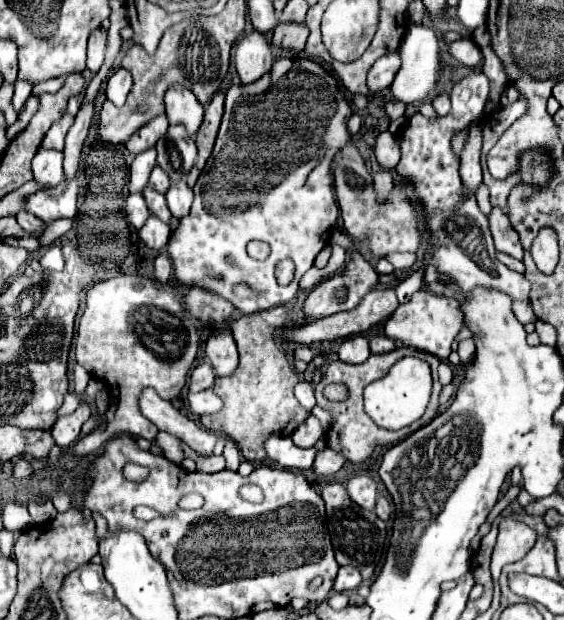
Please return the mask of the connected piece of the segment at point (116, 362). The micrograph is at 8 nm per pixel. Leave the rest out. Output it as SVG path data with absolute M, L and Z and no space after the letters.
M118 275L90 287L76 337L76 359L92 377L102 379L110 387L112 405L106 411L104 431L82 437L74 451L86 455L106 445L108 439L128 433L148 439L152 443L150 451L162 455L156 443L158 429L142 417L138 399L146 387L152 387L162 399L172 401L186 383L198 345L200 335L194 319L186 315L174 293L160 287L156 281L140 275Z

